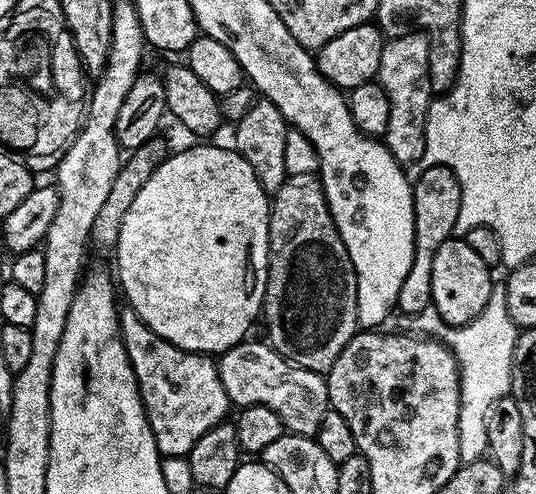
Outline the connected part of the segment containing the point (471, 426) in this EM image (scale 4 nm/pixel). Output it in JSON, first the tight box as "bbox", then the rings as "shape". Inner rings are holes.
{"bbox":[399,280,520,465],"shape":[[[502,280],[495,281],[482,313],[468,324],[448,324],[436,308],[431,306],[414,315],[403,315],[399,319],[399,329],[403,333],[439,339],[455,355],[460,372],[458,438],[461,465],[485,457],[489,449],[488,422],[496,406],[494,403],[511,393],[513,352],[520,330],[510,318],[509,303],[506,302],[507,293],[507,283]]]}

